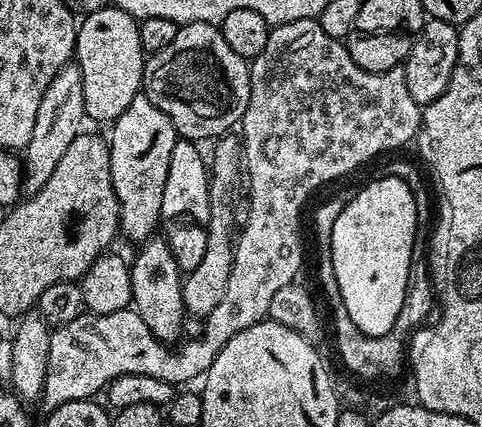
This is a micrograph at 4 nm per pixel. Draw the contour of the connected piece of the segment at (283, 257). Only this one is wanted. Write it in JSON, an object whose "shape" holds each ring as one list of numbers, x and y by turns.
{"shape":[[311,17,294,19,290,23,282,23,269,28,266,47,262,47,262,51,257,57,251,58,248,74,250,75,250,103,246,103,244,118,240,120,238,126,239,132,242,134,242,165,246,170,246,189,248,185,248,214,245,217,243,214,242,228,234,241,236,254,232,264,228,294,224,296,222,303,218,303,218,307,214,307,214,311,210,311,210,315,204,321,203,333,199,337,185,340,175,347,169,347,165,342,159,341,150,331,150,327,146,327,146,323,142,323,140,316,131,307,122,311,114,311,110,315,98,315,97,313,85,311,78,315,76,321,55,326,52,329,52,338,50,339,50,363,46,363,46,383,42,394,42,405,45,405,45,410,54,410,62,403,87,401,95,398,107,390,111,381,118,379,122,375,150,375,154,379,162,379,166,383,177,387,187,386,184,384,187,381,194,380,195,377,197,379,203,378,207,374,208,368,214,363,218,351,222,351,222,347,226,347,226,343,230,343,230,339,234,339,234,335,238,335,238,331,246,331,246,327,254,327,260,321,265,320,268,317,270,302,273,301,274,294,281,287,291,285,299,278,296,276,299,275,300,268,304,265,304,241,300,238,300,212,303,211,304,204,308,201,308,196,315,189,322,188,327,181,336,181,339,177,344,177,347,173,354,172,359,165,364,165,367,161,374,160,379,153,388,153,391,149,400,149,407,141,408,144,415,142,416,135,420,131,422,107,418,103,414,103,414,98,410,96,410,90,406,88,406,75,403,68,397,67,387,69,381,73,371,73,362,67,358,67,358,63,354,63,354,59,350,55,347,44,339,37,326,35,326,31,320,29,319,20]]}

